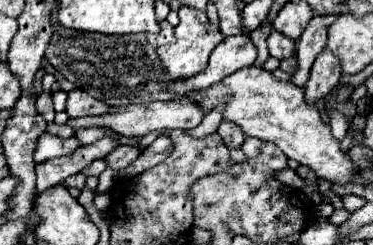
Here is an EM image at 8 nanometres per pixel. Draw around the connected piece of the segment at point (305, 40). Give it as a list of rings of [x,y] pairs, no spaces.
[[[313,16],[307,28],[303,30],[299,42],[297,42],[297,60],[299,70],[293,74],[293,84],[305,86],[309,78],[309,70],[317,58],[317,54],[327,44],[327,28],[337,20],[337,16]]]

